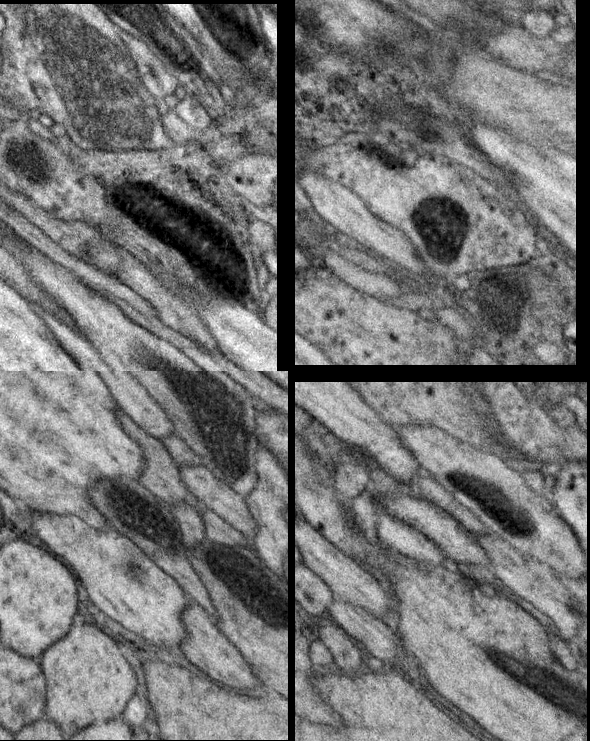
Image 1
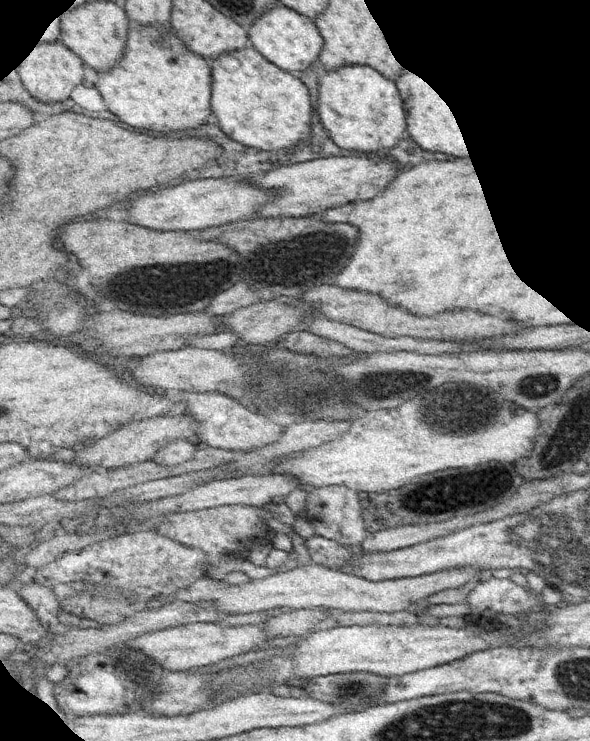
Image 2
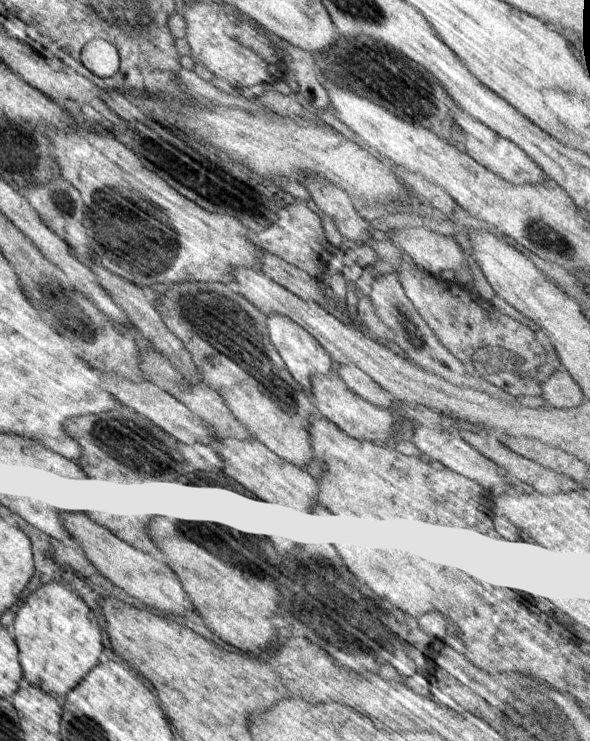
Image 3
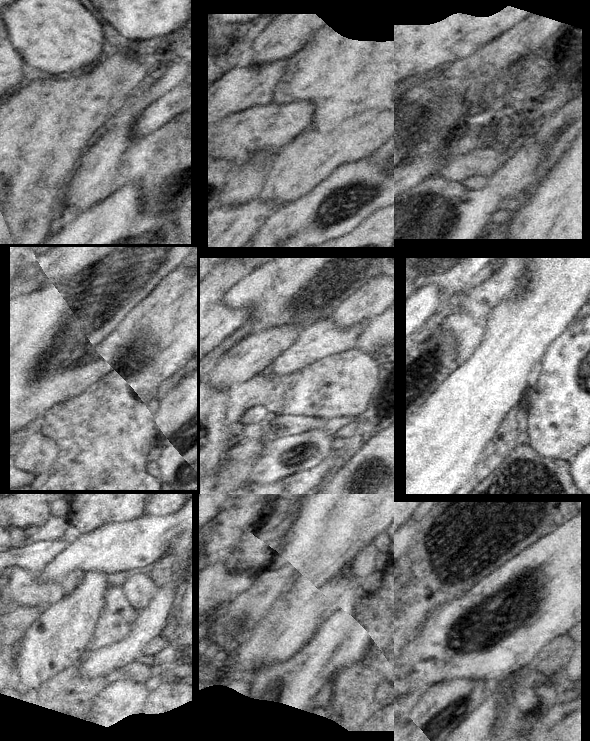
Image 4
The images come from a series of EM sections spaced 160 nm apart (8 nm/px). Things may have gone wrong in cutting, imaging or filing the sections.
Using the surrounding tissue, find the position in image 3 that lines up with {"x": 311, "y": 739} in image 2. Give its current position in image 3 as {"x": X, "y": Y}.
{"x": 463, "y": 83}

